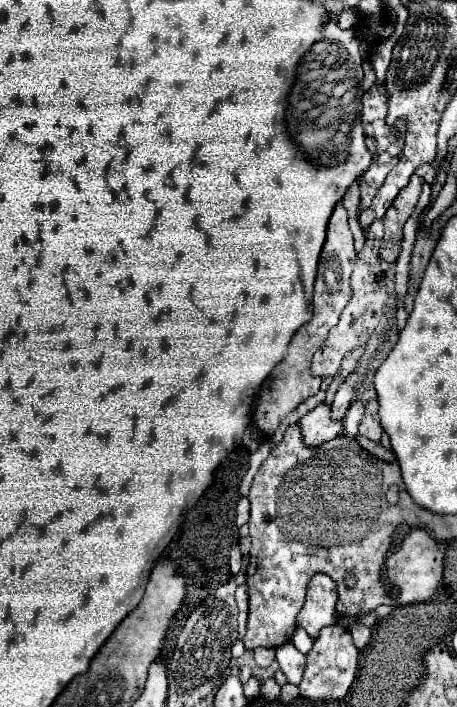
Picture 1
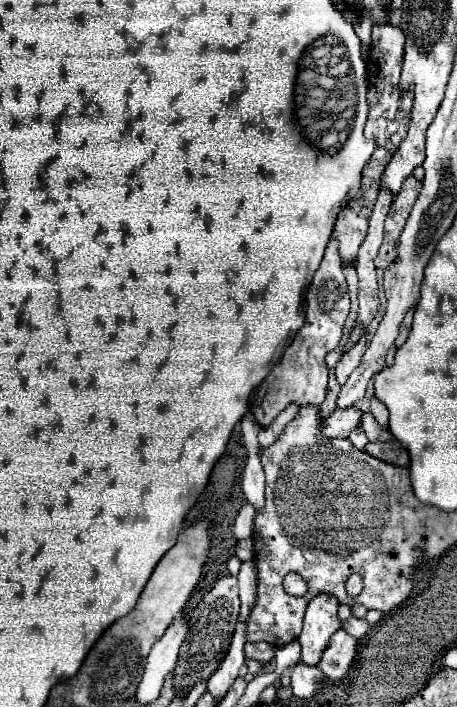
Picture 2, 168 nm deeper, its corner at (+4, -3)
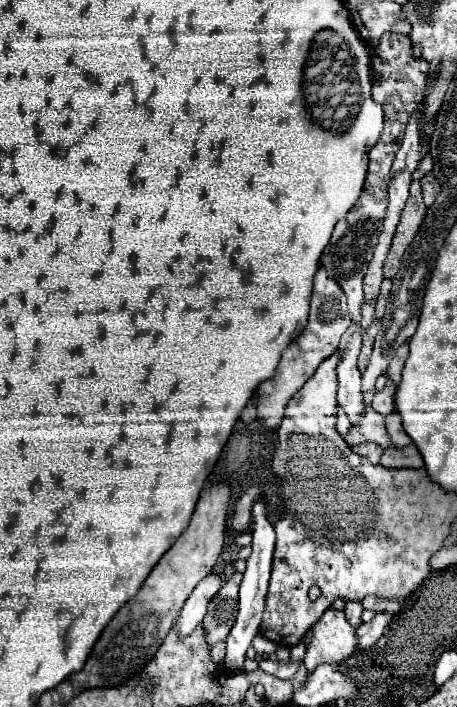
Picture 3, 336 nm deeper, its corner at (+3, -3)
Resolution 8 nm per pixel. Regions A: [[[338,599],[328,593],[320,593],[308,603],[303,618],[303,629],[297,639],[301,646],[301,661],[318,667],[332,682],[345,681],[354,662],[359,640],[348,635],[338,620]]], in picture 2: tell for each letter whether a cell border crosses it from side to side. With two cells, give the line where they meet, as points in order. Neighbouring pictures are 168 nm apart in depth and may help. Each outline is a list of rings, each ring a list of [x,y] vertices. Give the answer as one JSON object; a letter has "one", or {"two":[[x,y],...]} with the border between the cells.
{"A":{"two":[[341,628],[338,628],[329,637],[315,666]]}}

